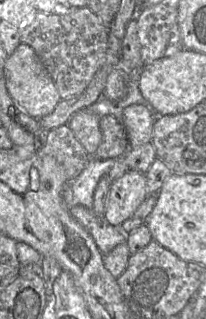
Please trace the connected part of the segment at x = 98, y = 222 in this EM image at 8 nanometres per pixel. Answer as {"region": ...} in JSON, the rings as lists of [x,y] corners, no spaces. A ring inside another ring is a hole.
{"region":[[[79,204],[68,206],[68,209],[71,216],[91,235],[95,245],[103,255],[126,242],[126,233],[119,227],[110,225],[103,216],[94,214],[91,209]]]}

